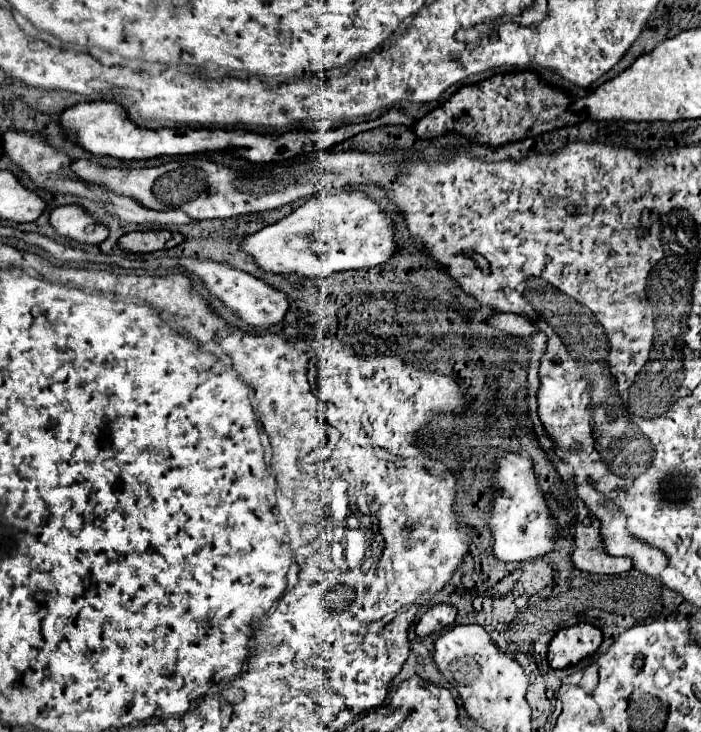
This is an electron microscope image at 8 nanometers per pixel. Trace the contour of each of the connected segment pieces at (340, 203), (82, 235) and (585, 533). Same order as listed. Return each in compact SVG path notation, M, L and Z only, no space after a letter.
M363 192L337 196L315 196L277 224L241 240L241 250L271 274L299 274L305 278L325 278L337 272L383 264L393 252L393 230L381 208Z
M79 206L55 208L49 214L49 224L59 236L81 244L101 244L107 238L107 228L95 224L95 220Z
M573 496L575 500L575 534L573 534L573 552L571 560L577 570L585 570L591 574L623 574L629 572L631 560L629 558L613 558L603 554L603 546L599 546L599 520L587 514L583 502Z

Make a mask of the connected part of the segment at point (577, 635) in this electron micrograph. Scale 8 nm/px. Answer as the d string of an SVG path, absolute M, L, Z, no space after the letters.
M577 624L571 628L563 628L549 644L549 666L551 668L567 668L571 664L581 662L583 658L593 656L603 642L603 634L599 628L591 624Z

